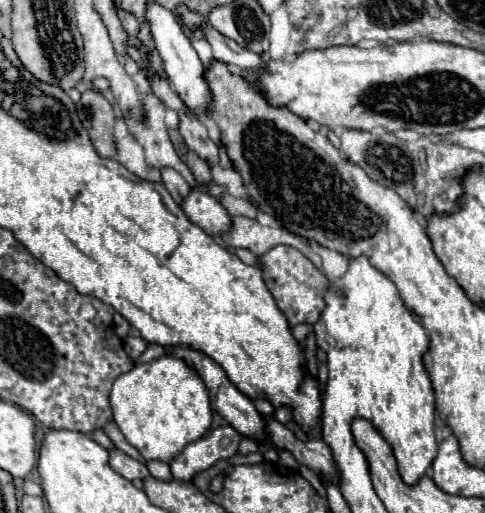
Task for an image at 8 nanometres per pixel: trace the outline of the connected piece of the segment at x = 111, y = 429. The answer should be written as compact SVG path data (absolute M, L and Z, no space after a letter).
M113 421L108 423L108 425L106 425L103 430L108 435L108 437L110 437L116 448L123 451L130 457L139 460L144 464L146 463L146 460L142 458L138 450L126 441L124 435Z

